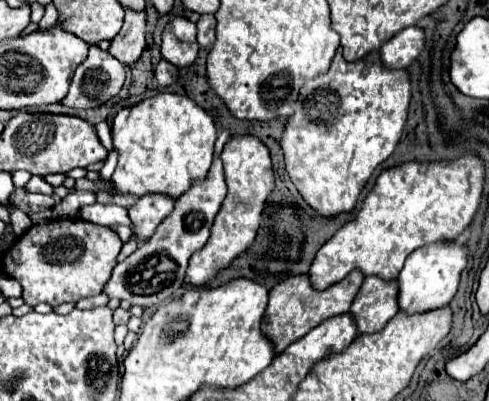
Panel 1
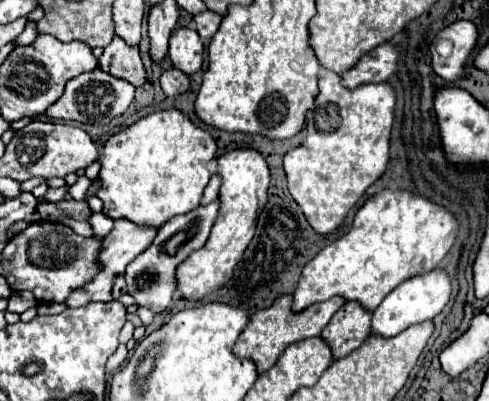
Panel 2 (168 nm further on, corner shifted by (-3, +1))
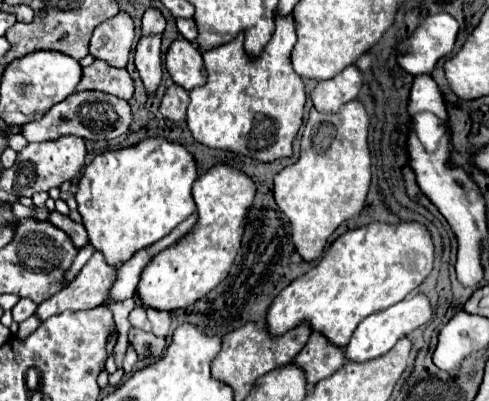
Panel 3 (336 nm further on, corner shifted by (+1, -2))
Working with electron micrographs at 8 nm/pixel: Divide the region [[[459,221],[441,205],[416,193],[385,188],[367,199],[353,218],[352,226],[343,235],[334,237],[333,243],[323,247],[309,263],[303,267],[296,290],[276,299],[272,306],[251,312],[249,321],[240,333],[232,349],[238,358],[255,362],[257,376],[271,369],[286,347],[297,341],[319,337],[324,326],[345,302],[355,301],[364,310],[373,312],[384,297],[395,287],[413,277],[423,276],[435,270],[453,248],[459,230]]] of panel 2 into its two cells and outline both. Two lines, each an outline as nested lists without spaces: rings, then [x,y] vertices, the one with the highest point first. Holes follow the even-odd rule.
[[[385,188],[367,199],[353,218],[352,226],[343,235],[334,237],[333,243],[323,247],[309,263],[303,267],[296,290],[291,293],[293,313],[321,303],[334,296],[344,298],[345,302],[355,301],[364,310],[373,312],[384,297],[395,287],[413,277],[423,276],[435,270],[453,248],[459,230],[459,221],[441,205],[416,193]]]
[[[291,294],[284,295],[282,298],[276,299],[272,306],[251,312],[250,319],[240,333],[232,353],[238,358],[247,358],[255,362],[257,376],[260,376],[276,364],[288,345],[311,337],[319,337],[336,310],[344,304],[343,297],[334,296],[324,302],[310,305],[301,313],[293,313],[291,311],[292,296]]]

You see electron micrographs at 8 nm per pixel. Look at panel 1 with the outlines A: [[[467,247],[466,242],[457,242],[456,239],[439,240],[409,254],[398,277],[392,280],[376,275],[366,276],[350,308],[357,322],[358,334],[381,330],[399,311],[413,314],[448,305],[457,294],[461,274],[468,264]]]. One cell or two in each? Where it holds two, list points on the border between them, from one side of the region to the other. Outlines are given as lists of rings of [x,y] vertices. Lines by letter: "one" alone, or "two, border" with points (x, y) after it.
A: two, border (398, 277), (397, 301), (400, 310)

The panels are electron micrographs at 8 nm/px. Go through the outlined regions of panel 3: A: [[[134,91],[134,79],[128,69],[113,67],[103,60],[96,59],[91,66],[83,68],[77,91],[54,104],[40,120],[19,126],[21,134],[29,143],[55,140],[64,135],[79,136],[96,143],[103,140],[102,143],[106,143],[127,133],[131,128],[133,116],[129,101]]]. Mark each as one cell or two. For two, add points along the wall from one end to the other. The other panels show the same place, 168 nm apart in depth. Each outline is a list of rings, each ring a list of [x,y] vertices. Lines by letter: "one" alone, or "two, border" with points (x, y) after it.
A: two, border (77, 91), (106, 91), (128, 101)

